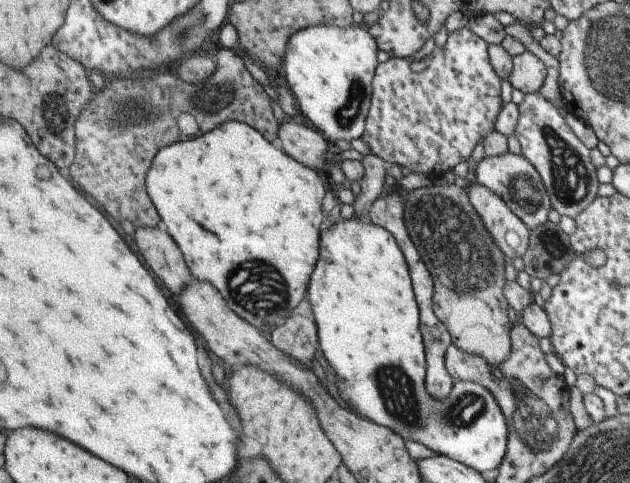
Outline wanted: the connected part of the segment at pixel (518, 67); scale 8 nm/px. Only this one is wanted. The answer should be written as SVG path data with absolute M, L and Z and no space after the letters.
M527 50L523 55L513 57L513 64L510 81L512 87L526 95L539 92L547 77L545 63L535 53Z

